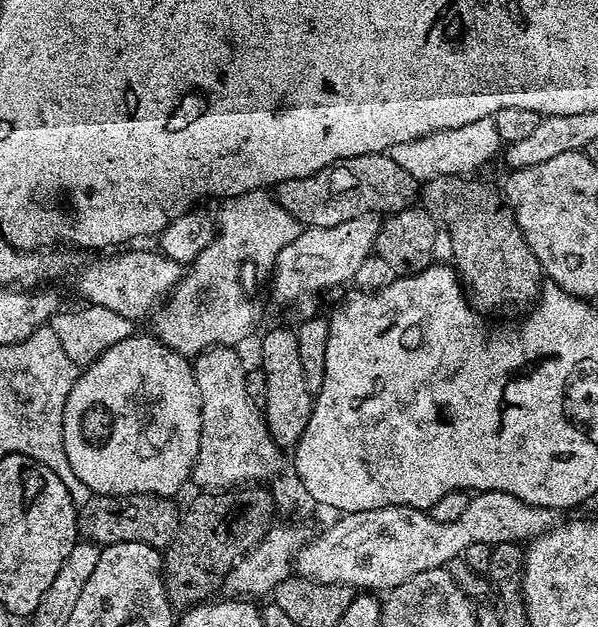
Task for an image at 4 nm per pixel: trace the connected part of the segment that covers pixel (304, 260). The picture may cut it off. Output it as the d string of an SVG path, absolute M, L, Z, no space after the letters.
M362 214L329 228L308 226L300 229L297 240L281 248L270 271L272 296L279 302L295 302L318 290L346 287L354 279L357 268L361 268L361 263L374 251L380 221L380 215Z

